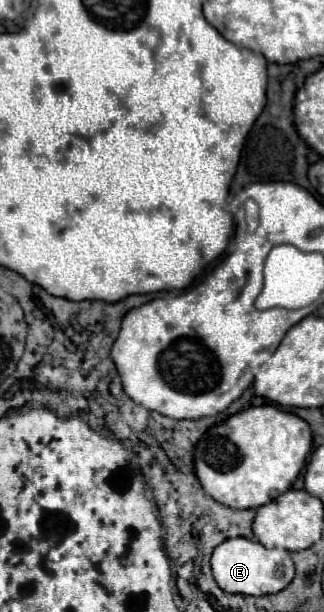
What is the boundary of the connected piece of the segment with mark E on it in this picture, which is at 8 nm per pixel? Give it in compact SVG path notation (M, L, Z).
M235 537L215 547L211 557L211 569L217 585L225 593L241 595L271 595L283 591L295 577L291 553L287 549L267 549L259 541Z

